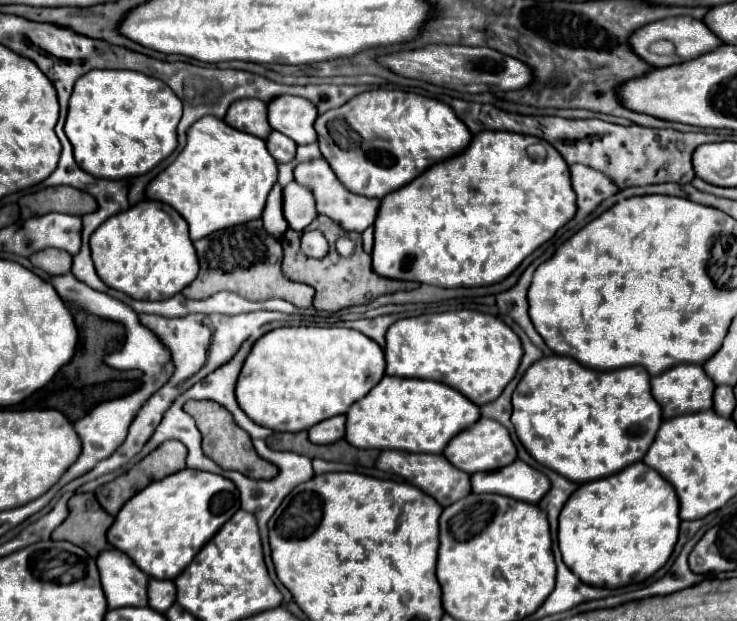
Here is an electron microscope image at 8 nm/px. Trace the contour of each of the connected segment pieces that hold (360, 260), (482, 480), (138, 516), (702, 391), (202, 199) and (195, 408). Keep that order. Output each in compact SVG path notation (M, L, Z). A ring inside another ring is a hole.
M317 215L317 219L309 225L309 229L319 229L325 235L325 239L329 241L329 253L327 253L327 257L325 259L309 259L309 257L305 257L301 253L301 249L299 249L299 237L301 237L301 233L293 231L293 229L287 229L285 235L281 237L281 245L283 245L283 265L281 265L281 269L283 269L285 277L315 287L315 297L313 297L313 307L315 309L319 309L319 311L339 311L339 309L345 309L345 307L351 307L351 305L365 305L365 303L369 303L375 297L385 295L385 293L409 291L409 289L419 287L419 283L385 279L385 277L377 275L371 269L371 257L361 247L361 235L359 233L347 233L347 231L343 231L337 223L329 221L325 215ZM341 237L349 237L355 243L353 255L343 257L343 255L337 253L335 243Z
M515 461L491 473L473 473L471 487L473 493L493 491L497 495L525 499L527 503L539 503L551 485L541 471L529 467L523 461Z
M183 469L161 481L151 483L133 499L129 499L123 511L115 517L111 529L107 531L107 539L113 547L125 551L137 563L137 567L141 567L141 571L145 571L149 577L174 580L177 575L181 575L181 571L185 571L185 567L195 559L195 555L215 535L215 531L219 531L221 525L225 525L239 509L241 501L235 483L215 473Z
M681 363L651 379L653 397L661 405L665 419L711 409L713 389L715 383L695 363Z
M201 117L187 131L185 149L165 171L161 171L149 183L147 197L169 203L175 211L179 211L189 225L191 239L197 241L213 231L233 227L237 223L261 219L261 213L265 209L265 199L275 183L277 183L277 161L269 155L263 139L257 139L255 135L249 135L249 133L241 133L217 117Z
M187 401L185 403L185 411L195 419L201 435L203 435L203 451L209 459L213 459L221 469L231 469L231 471L239 471L247 477L253 479L273 479L279 469L261 459L257 455L257 451L253 449L251 437L233 421L233 415L229 415L229 411L225 407L221 407L215 401Z

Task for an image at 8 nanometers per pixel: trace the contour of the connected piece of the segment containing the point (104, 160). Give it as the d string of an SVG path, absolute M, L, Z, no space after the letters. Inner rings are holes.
M97 69L77 79L69 99L65 135L73 145L77 165L99 179L125 179L151 171L177 149L177 125L181 119L181 99L159 79L137 71Z

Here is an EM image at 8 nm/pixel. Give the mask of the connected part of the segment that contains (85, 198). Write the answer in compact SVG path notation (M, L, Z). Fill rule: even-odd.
M61 185L61 187L47 187L37 193L23 195L19 199L19 207L21 207L21 219L45 215L51 211L85 215L97 209L97 201L85 191Z

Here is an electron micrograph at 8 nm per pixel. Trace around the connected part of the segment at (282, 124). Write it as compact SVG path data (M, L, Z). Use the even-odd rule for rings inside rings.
M283 95L273 99L269 105L269 125L279 133L291 137L297 145L309 145L317 141L315 133L315 119L317 107L303 97Z

